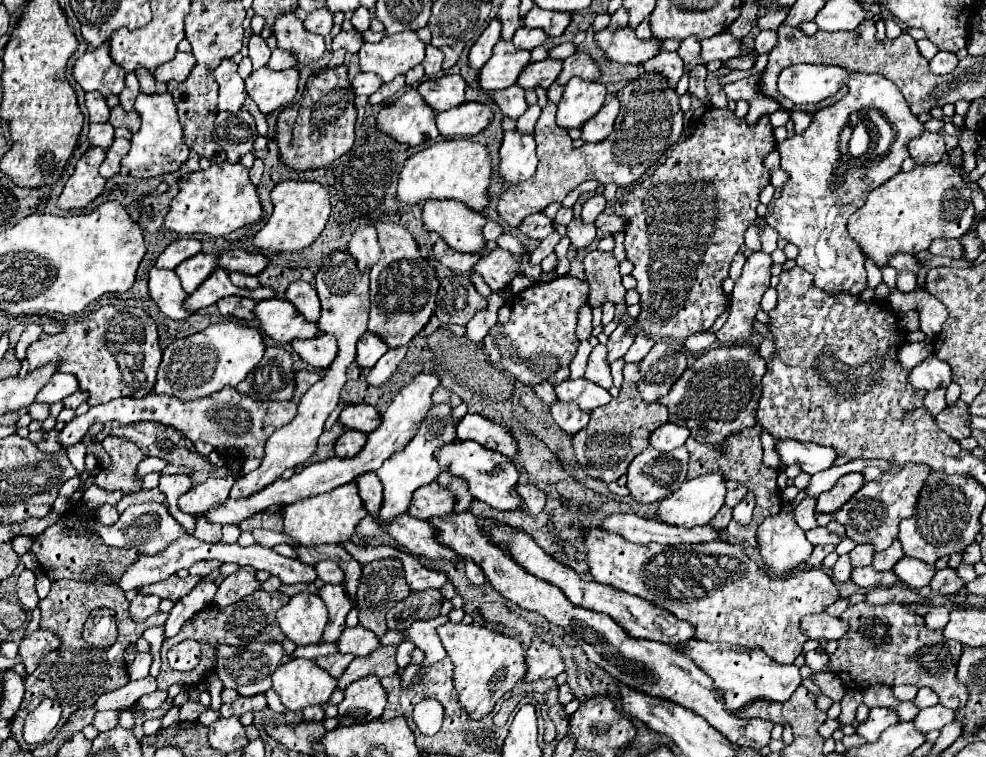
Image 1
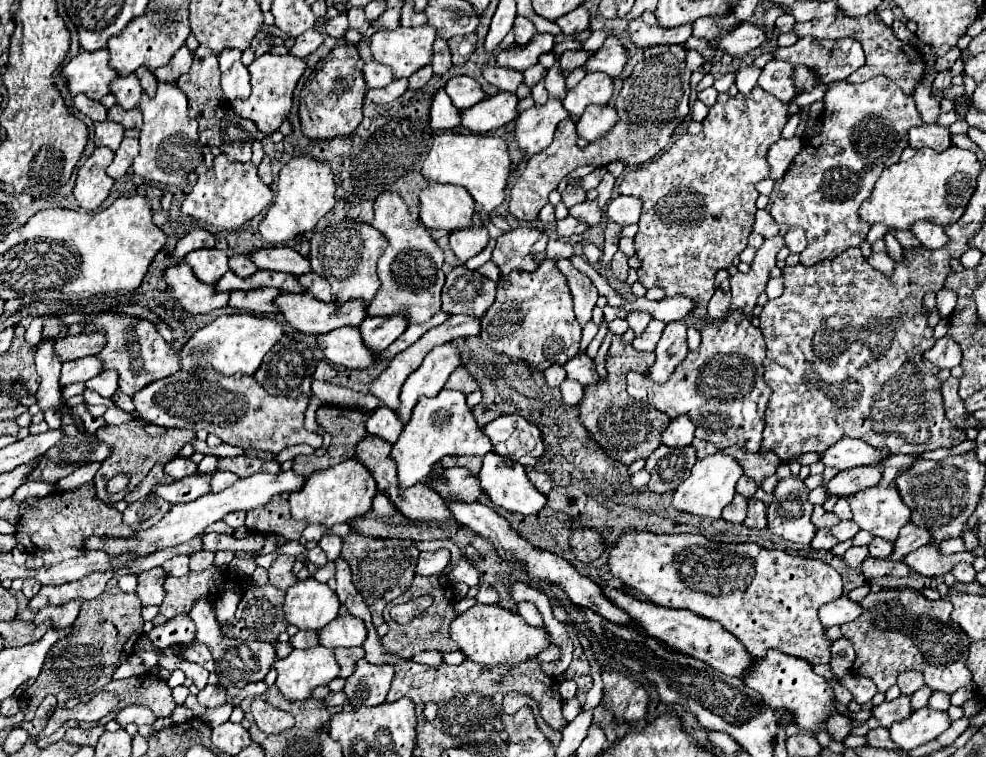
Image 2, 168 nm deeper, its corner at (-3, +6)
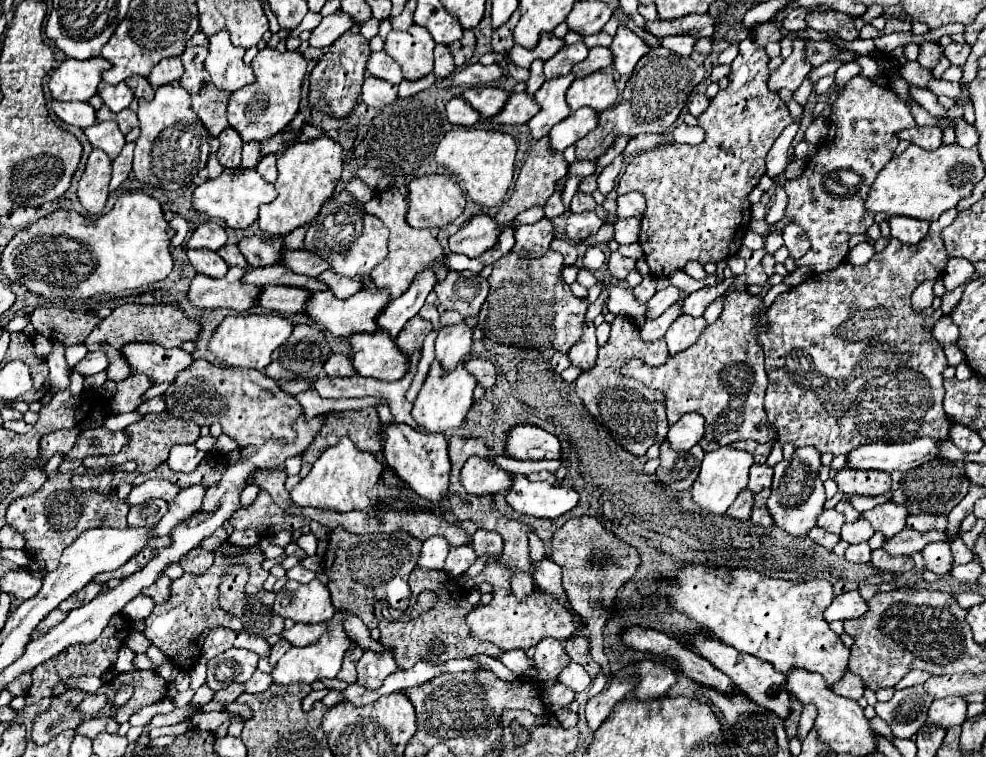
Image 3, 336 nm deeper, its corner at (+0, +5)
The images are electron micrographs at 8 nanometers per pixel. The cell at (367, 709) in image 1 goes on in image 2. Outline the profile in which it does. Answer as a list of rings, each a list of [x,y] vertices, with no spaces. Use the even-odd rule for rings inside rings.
[[[359,659],[355,673],[347,679],[345,693],[353,709],[373,707],[385,701],[393,679],[391,665],[371,665],[367,659]]]

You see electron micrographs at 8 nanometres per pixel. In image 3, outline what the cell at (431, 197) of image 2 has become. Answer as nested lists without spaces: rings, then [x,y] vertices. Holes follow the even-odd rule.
[[[432,174],[424,178],[416,178],[408,184],[408,196],[410,196],[410,206],[406,220],[412,228],[442,228],[450,222],[454,222],[466,206],[466,198],[462,194],[462,188],[448,176],[444,174]]]

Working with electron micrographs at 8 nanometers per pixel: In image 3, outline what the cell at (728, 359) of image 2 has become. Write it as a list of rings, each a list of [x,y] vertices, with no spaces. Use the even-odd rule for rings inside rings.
[[[730,292],[724,298],[724,310],[714,324],[698,336],[698,342],[690,348],[674,354],[662,366],[648,366],[642,360],[630,360],[622,366],[622,374],[640,380],[644,386],[664,392],[668,422],[674,424],[686,412],[700,412],[706,420],[706,438],[720,446],[736,440],[772,442],[776,432],[766,424],[764,392],[766,372],[762,348],[752,336],[756,324],[766,324],[764,312],[754,316],[762,306],[762,300],[748,292]]]

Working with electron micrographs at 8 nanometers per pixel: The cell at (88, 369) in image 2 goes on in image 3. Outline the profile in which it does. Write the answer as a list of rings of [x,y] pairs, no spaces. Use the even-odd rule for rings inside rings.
[[[94,350],[94,352],[88,352],[74,368],[72,372],[76,374],[82,374],[82,376],[92,376],[92,374],[98,374],[102,370],[108,368],[108,360],[106,360],[106,354],[102,350]]]

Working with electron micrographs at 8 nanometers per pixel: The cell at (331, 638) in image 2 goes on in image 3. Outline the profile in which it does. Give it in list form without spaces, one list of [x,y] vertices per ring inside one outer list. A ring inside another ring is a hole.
[[[294,624],[294,628],[284,630],[280,636],[292,642],[292,646],[308,646],[320,640],[324,632],[328,632],[326,624]]]

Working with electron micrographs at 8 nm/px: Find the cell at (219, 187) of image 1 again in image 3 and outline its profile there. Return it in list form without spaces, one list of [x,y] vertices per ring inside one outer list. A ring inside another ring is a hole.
[[[238,168],[236,172],[224,170],[218,178],[206,180],[200,184],[194,194],[192,194],[192,208],[196,212],[208,214],[210,218],[220,220],[222,224],[230,228],[246,228],[258,218],[258,208],[260,204],[272,202],[276,198],[274,184],[266,182],[256,170],[252,168]]]

